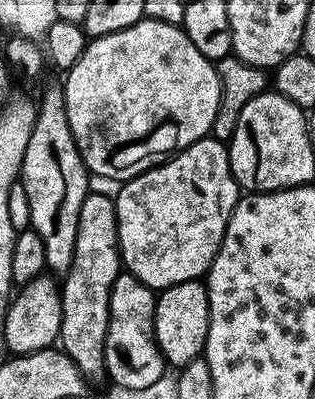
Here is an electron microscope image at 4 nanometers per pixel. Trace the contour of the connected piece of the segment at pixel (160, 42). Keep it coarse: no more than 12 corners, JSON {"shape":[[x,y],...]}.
{"shape":[[143,18],[62,83],[92,175],[122,184],[208,137],[216,63]]}

